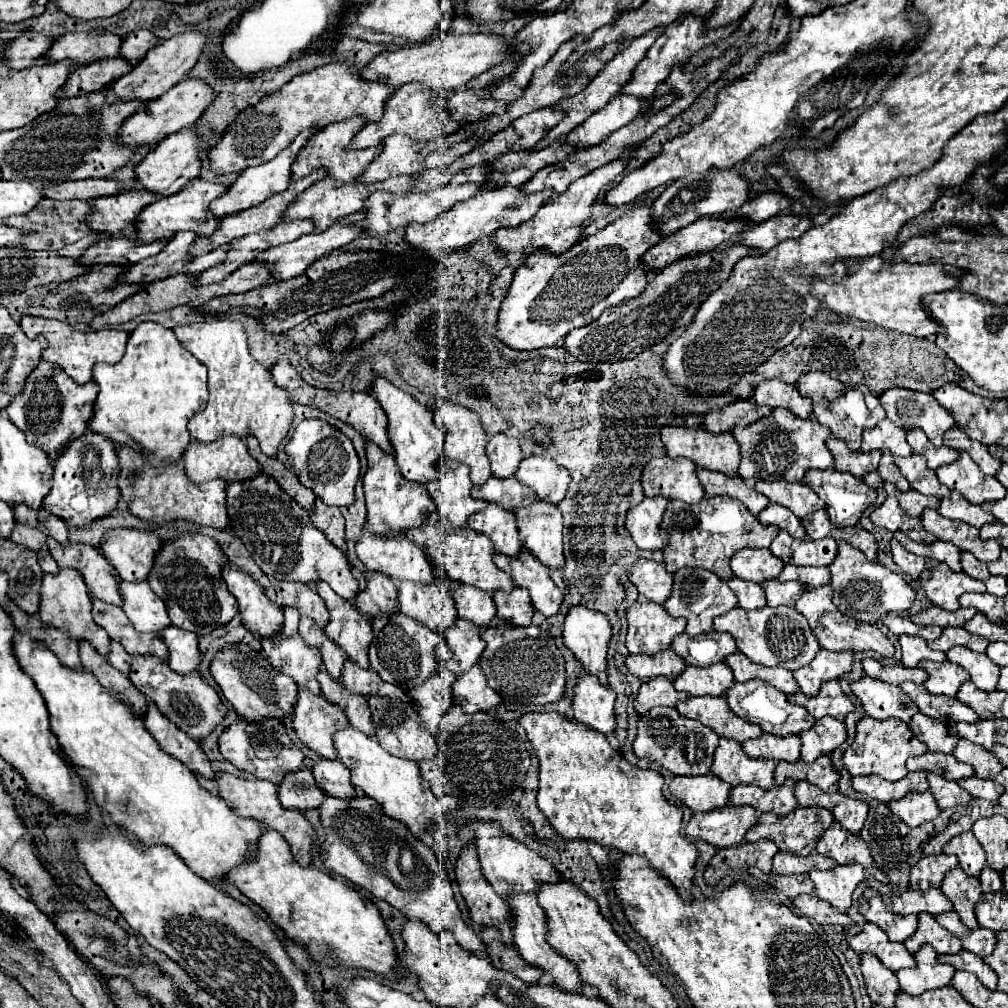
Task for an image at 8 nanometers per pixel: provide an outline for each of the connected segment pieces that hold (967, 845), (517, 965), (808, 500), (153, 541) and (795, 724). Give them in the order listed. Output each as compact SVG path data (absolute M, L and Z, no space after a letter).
M970 831L960 833L952 841L948 841L946 847L944 847L944 853L946 855L956 855L964 873L972 875L972 877L978 877L982 867L986 865L982 845L978 843L978 839Z
M484 927L480 931L480 939L486 943L488 959L490 963L494 963L494 967L510 971L526 983L536 983L542 977L544 971L540 967L526 963L516 947L508 947L506 943L502 943L502 935L496 927Z
M758 481L756 491L766 495L770 503L784 505L790 509L796 517L804 519L806 515L824 509L824 503L818 499L818 495L804 483L788 483L788 481Z
M112 529L106 533L100 551L118 571L120 579L142 581L148 577L160 541L154 533L136 529Z
M758 679L746 681L746 683L734 683L734 687L726 693L726 701L734 715L738 715L740 719L748 719L750 723L760 725L762 731L766 731L770 735L778 735L778 737L800 735L802 731L812 729L816 723L816 719L802 705L790 703L782 691L778 691L776 687L772 687L766 681L758 681Z

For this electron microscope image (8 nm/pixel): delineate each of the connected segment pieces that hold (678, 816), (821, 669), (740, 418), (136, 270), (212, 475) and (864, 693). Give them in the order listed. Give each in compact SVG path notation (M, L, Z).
M526 713L520 719L526 729L528 739L540 761L540 789L538 789L538 809L546 815L554 831L564 841L592 841L608 849L616 849L624 855L640 855L650 861L650 867L658 869L666 877L684 901L692 901L692 881L694 863L698 859L698 849L682 835L682 809L670 805L662 795L664 777L658 771L642 771L632 767L620 753L616 753L608 739L576 721L570 721L558 713Z
M820 649L810 665L794 671L794 679L798 681L800 691L812 697L818 695L822 683L830 679L840 679L844 673L848 673L852 669L852 661L854 661L852 651L834 653L834 651Z
M738 399L724 409L710 411L704 419L704 425L710 433L724 433L732 431L734 427L746 427L770 415L770 407L758 407L752 399Z
M182 231L174 235L158 255L126 267L126 275L122 275L122 283L152 283L172 275L198 275L208 267L222 263L224 253L228 249L226 245L202 257L194 257L194 259L186 257L188 247L192 245L194 239L196 235L192 235L190 231Z
M220 437L214 443L198 443L198 441L190 441L186 455L184 455L184 469L186 475L190 477L192 483L206 483L210 479L224 479L228 481L246 481L246 479L254 479L254 475L260 475L260 465L250 457L246 445L242 439L236 437Z
M862 677L860 681L852 683L852 693L862 701L862 707L866 715L874 719L902 719L904 723L910 723L914 713L918 713L916 703L902 693L898 685L890 685L872 677Z

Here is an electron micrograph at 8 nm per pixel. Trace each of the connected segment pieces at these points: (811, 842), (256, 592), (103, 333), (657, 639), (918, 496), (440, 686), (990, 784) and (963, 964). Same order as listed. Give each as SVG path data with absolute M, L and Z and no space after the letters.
M798 807L796 811L792 811L786 817L776 817L774 813L762 813L758 823L746 833L746 841L754 843L760 839L770 839L778 845L780 851L788 851L792 855L798 857L806 857L814 851L818 839L822 837L822 833L834 823L834 815L830 815L830 811L826 809L818 809L818 807Z
M226 565L222 567L222 579L226 581L228 591L238 599L244 627L256 639L270 639L270 635L276 635L278 629L282 629L282 609L260 591L260 585L248 573L242 573L234 565Z
M22 317L20 321L22 331L30 337L36 339L42 335L48 341L48 349L44 351L42 359L54 363L62 371L66 371L68 377L72 377L78 385L84 385L92 381L92 367L100 361L104 363L118 363L124 355L128 333L123 330L101 329L87 333L76 333L72 325L62 323L62 321L52 321L52 319L40 319L40 317Z
M638 601L626 611L628 635L626 647L630 653L656 655L672 645L672 639L686 629L686 619L674 619L662 605Z
M884 483L884 489L886 489L888 495L896 497L898 503L900 503L900 507L902 507L908 515L912 515L912 517L920 517L924 509L938 509L938 503L940 503L940 499L936 499L936 497L926 497L926 495L914 491L914 489L910 489L908 493L902 493L902 491L898 491L892 483Z
M440 665L438 673L424 681L420 687L414 687L408 695L414 699L418 707L418 715L422 719L422 729L436 735L440 729L442 715L454 705L452 685L456 675L448 671L446 665Z
M970 777L970 779L962 779L958 781L958 785L962 789L966 789L972 797L976 799L986 799L990 803L996 803L998 797L1002 795L1002 787L990 779L978 779L978 777Z
M962 949L958 955L940 955L938 959L940 959L940 963L948 963L948 965L960 969L960 971L974 973L982 981L982 985L986 989L990 989L990 991L996 989L996 975L994 975L994 971L990 971L990 967L986 967L986 963L980 957L976 957L974 953Z

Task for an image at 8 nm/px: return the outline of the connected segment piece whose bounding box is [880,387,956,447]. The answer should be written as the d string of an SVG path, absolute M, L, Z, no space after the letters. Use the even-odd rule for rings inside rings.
M894 387L880 395L880 403L890 421L906 431L922 429L934 447L942 447L944 433L956 427L954 417L930 393Z

